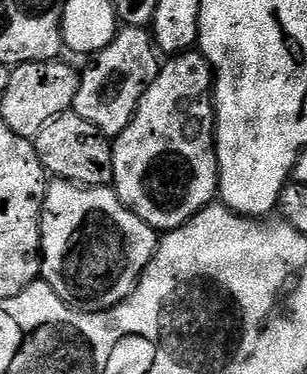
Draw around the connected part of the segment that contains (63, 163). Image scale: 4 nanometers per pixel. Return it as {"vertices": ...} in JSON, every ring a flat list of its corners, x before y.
{"vertices":[[74,112,59,114,46,124,46,128,42,128,42,132,38,132,34,145,45,171,53,179,65,178,77,186,112,186,112,142,105,138,101,130,94,128,90,120,82,120,82,116]]}

